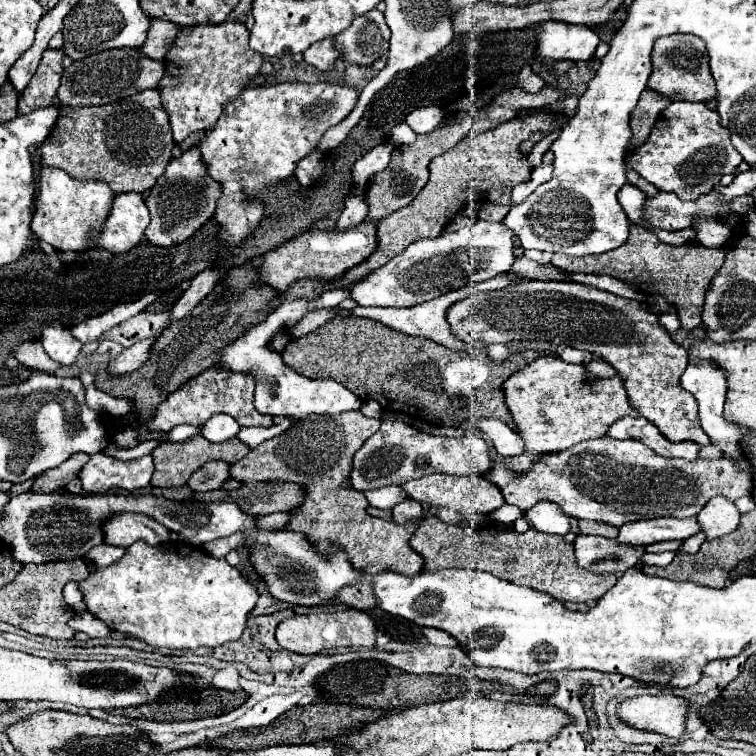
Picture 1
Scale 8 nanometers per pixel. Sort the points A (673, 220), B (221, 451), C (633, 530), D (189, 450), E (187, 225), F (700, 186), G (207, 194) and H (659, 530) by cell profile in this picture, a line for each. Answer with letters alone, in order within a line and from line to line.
A
B D
C H
E G
F

